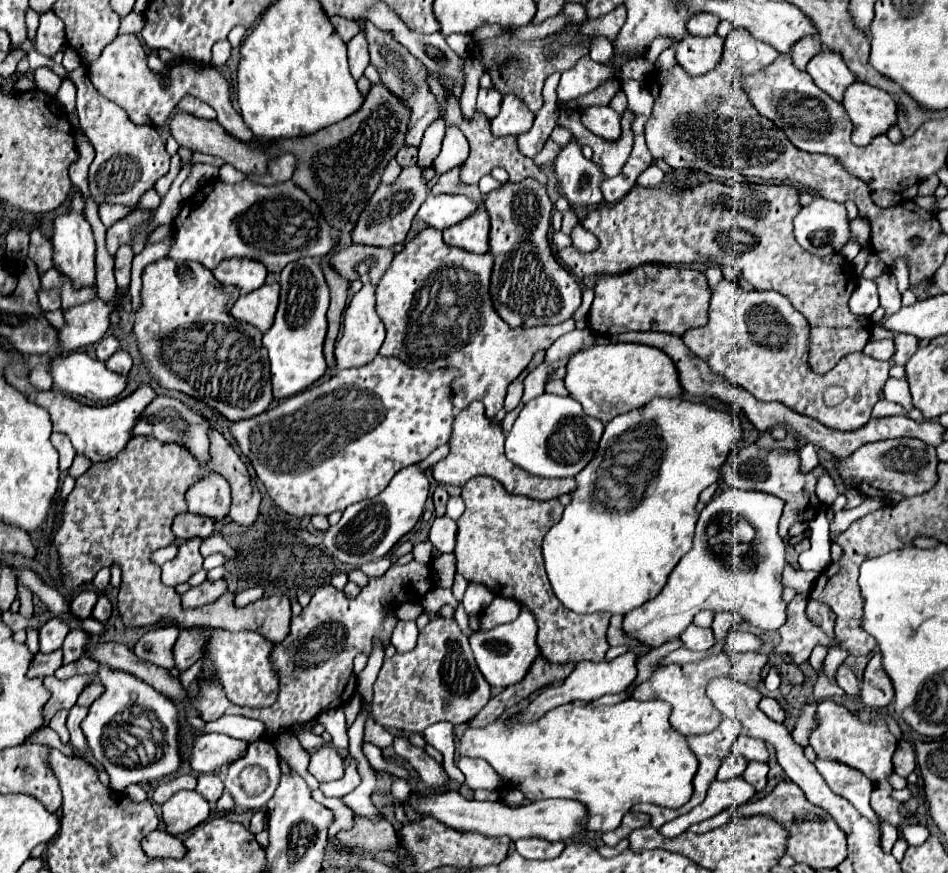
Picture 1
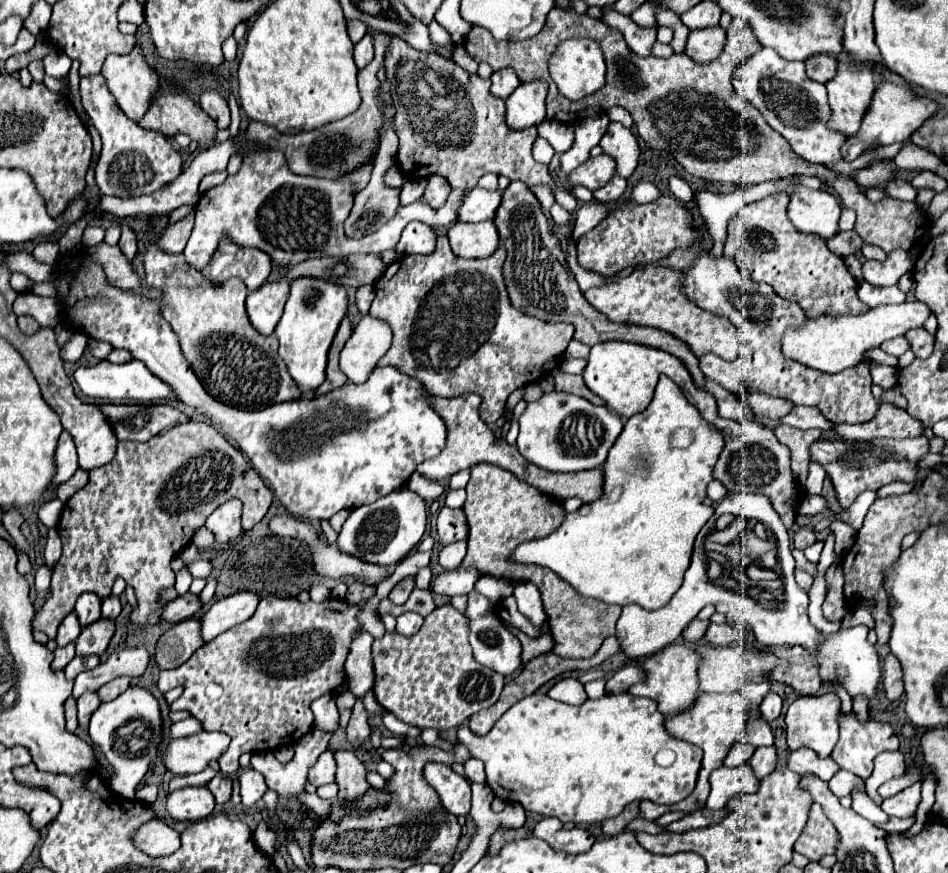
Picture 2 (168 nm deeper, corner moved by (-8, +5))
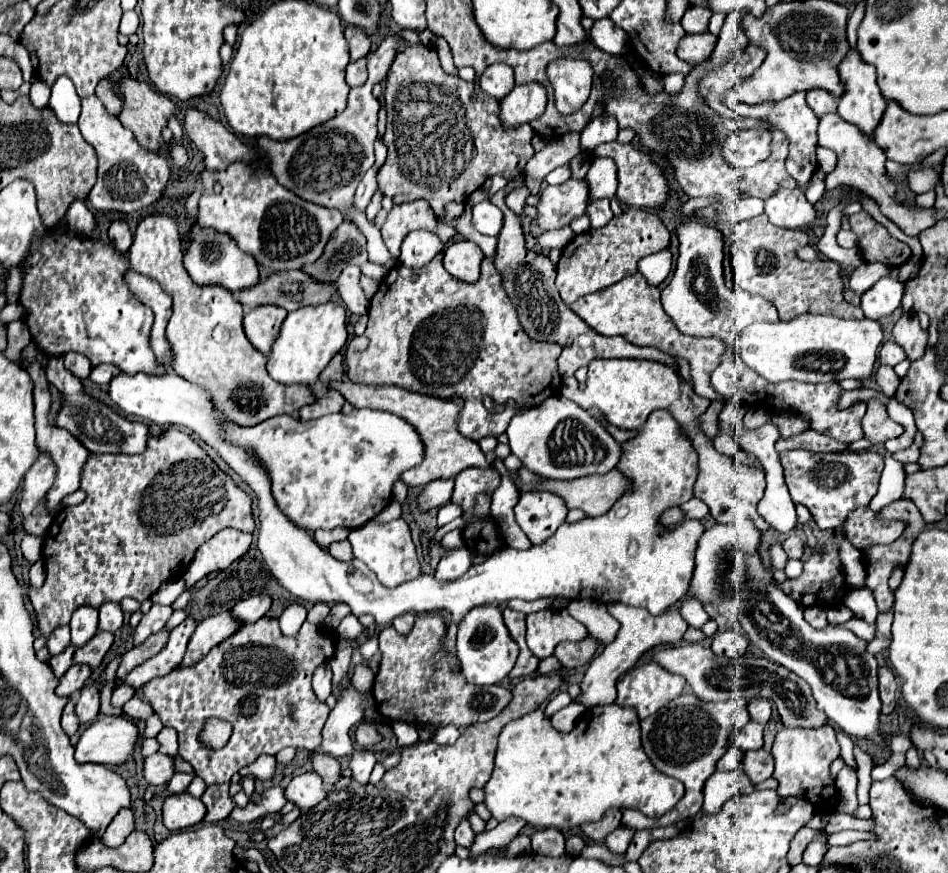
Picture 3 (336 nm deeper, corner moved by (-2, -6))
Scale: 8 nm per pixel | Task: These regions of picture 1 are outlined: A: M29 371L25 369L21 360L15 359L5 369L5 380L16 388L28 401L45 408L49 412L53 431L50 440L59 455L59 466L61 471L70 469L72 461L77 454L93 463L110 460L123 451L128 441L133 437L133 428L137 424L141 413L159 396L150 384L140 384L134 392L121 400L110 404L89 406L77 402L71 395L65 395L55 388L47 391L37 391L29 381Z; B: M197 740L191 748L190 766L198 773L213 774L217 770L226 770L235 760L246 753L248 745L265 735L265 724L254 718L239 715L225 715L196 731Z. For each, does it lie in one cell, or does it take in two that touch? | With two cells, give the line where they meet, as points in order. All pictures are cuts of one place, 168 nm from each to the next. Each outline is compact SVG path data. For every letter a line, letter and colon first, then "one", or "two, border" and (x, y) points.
A: two, border (53, 431), (63, 433), (77, 453)
B: two, border (198, 736), (205, 732), (216, 731), (233, 737), (247, 739), (251, 742)

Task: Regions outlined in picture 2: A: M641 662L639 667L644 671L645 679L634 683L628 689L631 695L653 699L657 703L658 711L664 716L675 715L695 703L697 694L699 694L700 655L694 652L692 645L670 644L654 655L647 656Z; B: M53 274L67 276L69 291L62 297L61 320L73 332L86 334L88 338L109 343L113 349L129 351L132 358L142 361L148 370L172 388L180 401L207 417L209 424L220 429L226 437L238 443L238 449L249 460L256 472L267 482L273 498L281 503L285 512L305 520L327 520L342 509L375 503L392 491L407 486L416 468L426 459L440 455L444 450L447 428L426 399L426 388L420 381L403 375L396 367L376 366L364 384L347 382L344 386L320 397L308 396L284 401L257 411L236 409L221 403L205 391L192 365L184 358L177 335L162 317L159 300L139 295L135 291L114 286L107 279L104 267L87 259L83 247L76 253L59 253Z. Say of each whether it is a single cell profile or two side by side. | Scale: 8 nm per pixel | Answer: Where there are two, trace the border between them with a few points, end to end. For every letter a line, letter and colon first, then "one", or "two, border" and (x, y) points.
A: one
B: one

